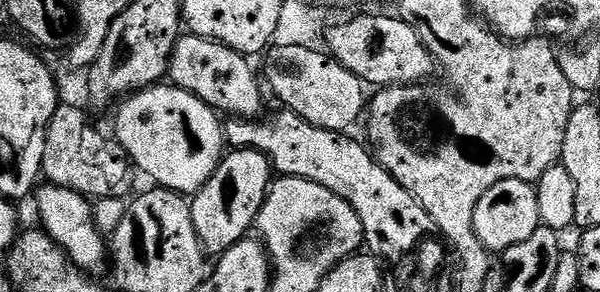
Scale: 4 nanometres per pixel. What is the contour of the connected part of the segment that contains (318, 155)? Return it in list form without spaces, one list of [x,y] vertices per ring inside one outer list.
[[[286,108],[280,111],[280,114],[275,114],[272,118],[264,117],[262,120],[228,121],[225,126],[226,145],[236,150],[261,152],[271,161],[276,175],[304,178],[341,196],[341,200],[348,202],[353,212],[357,212],[357,220],[361,220],[366,249],[380,259],[399,258],[407,253],[410,255],[420,242],[436,233],[435,221],[431,219],[429,212],[425,212],[421,203],[404,186],[397,184],[394,176],[378,162],[364,143],[363,147],[357,139],[350,138],[352,135],[347,132],[317,128]]]

